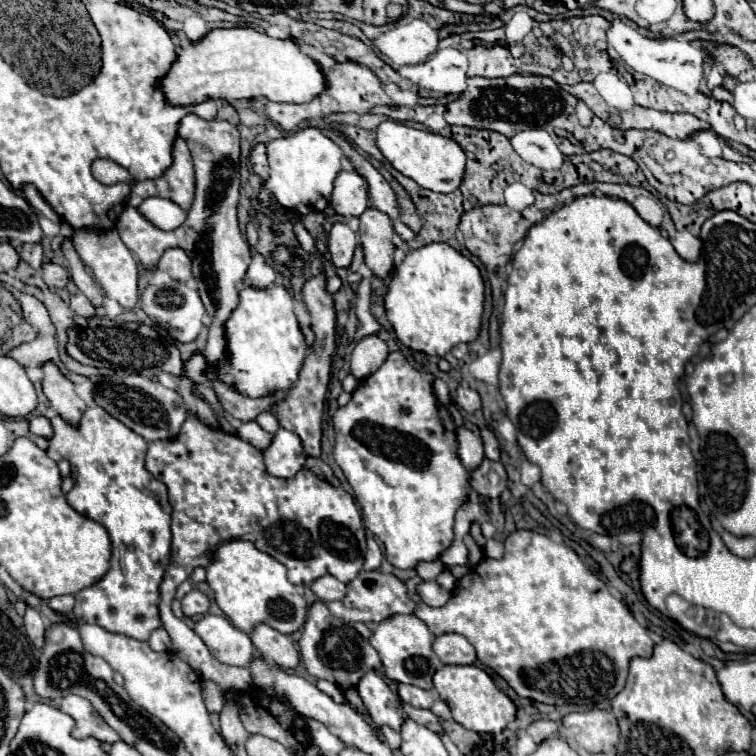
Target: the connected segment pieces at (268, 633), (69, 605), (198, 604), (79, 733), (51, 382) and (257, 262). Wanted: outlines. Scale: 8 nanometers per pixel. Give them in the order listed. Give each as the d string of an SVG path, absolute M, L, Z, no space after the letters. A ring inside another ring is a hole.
M267 624L253 628L251 640L265 660L273 660L281 668L295 668L299 664L299 650L291 642L291 638L275 632L273 628L267 628Z
M55 596L47 602L47 606L57 614L69 614L73 610L73 604L75 604L73 596Z
M193 588L189 594L185 594L185 598L181 600L181 610L183 614L189 618L193 614L201 614L201 612L207 612L209 610L209 598L199 592L197 588Z
M67 694L59 702L59 710L69 714L75 720L73 736L75 738L97 738L99 742L117 742L119 734L113 728L107 728L105 720L91 708L91 702L77 694Z
M55 364L43 366L43 394L51 402L51 408L71 426L77 426L83 412L87 410L87 404L75 394L75 386L71 380L67 380Z
M253 252L247 276L245 276L245 284L251 284L253 288L267 288L275 282L277 272L275 268L267 262L265 256L261 256L259 252Z

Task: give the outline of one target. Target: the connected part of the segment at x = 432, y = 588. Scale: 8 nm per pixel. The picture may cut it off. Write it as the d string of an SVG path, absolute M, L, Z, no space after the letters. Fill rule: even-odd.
M421 582L417 586L417 594L427 606L443 606L451 598L451 592L441 588L437 582Z

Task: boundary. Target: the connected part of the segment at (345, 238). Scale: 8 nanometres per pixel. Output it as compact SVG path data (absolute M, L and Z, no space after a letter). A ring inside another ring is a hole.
M343 222L333 224L327 238L327 248L333 266L347 268L352 262L355 246L357 246L357 234L347 224Z

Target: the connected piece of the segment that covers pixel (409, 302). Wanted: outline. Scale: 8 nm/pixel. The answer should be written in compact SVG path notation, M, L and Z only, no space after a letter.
M427 244L407 252L385 296L387 318L397 338L411 350L445 356L461 342L473 342L483 314L483 278L479 268L449 244Z

